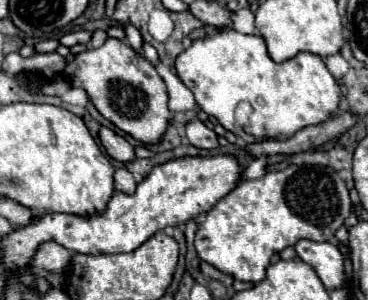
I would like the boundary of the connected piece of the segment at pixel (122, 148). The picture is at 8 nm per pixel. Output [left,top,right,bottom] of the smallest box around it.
[98,126,134,162]

